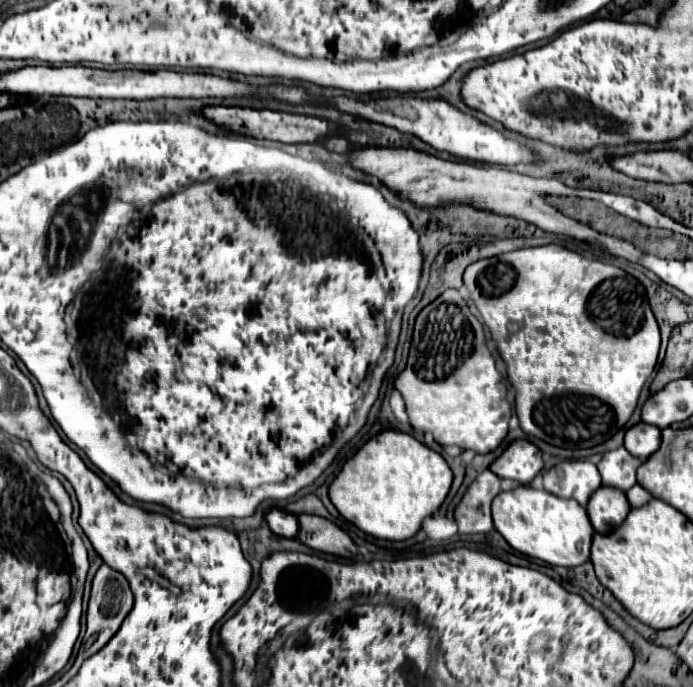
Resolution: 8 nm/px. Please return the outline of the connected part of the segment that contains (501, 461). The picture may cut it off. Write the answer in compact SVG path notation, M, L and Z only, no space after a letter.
M526 439L512 441L508 449L490 465L490 471L500 479L514 479L522 485L530 485L542 471L542 453Z

